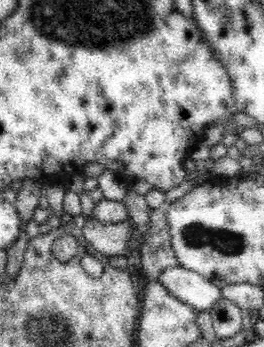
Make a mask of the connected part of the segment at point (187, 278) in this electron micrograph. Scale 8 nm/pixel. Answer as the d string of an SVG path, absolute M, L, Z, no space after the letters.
M178 265L167 267L157 279L167 290L192 309L208 312L223 298L221 289L196 270Z

